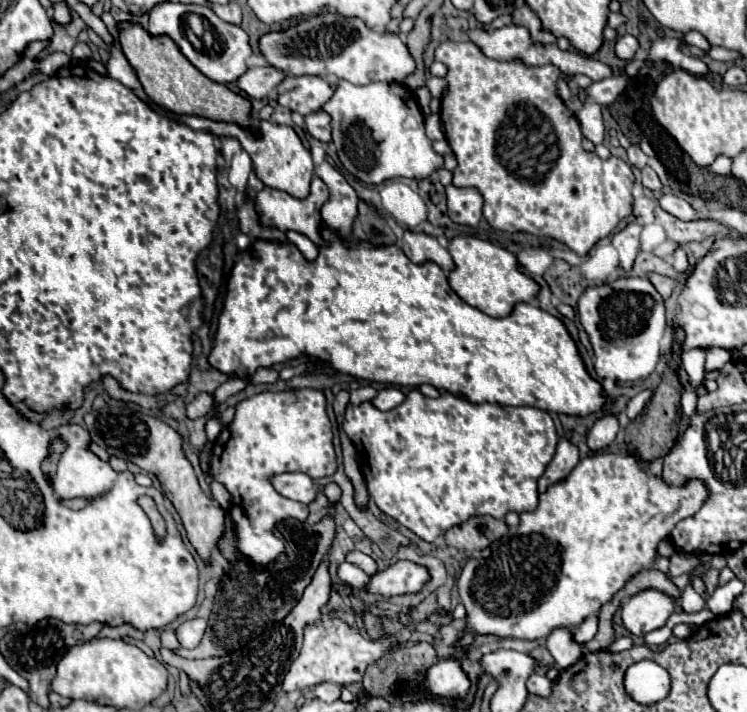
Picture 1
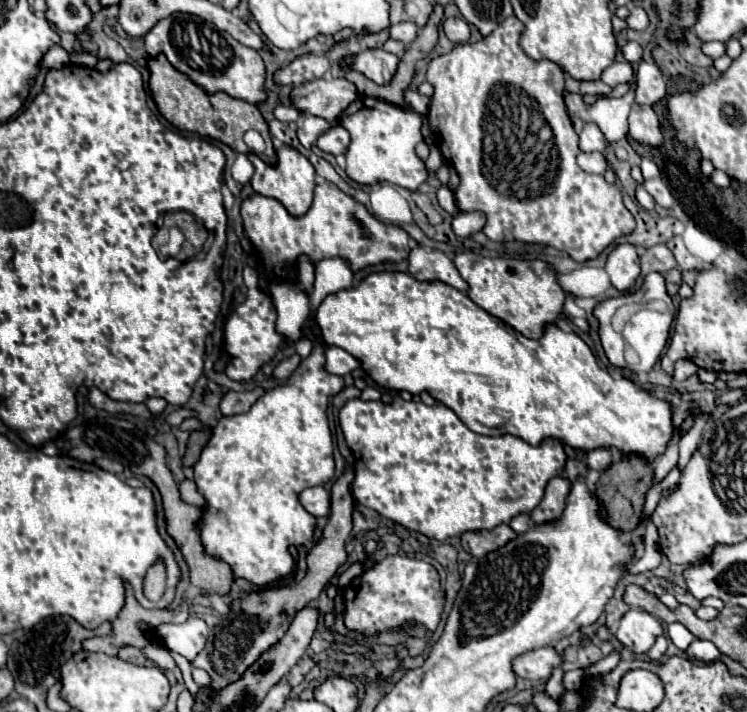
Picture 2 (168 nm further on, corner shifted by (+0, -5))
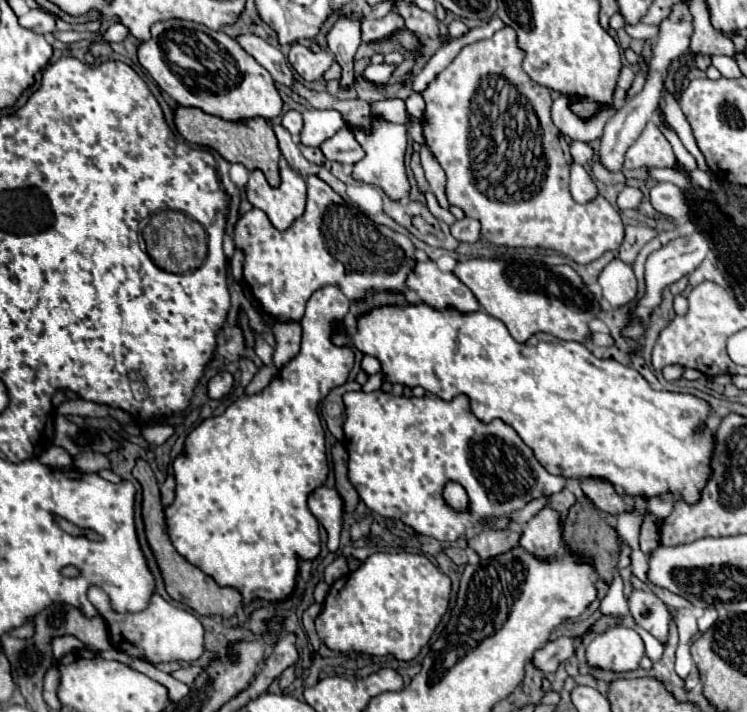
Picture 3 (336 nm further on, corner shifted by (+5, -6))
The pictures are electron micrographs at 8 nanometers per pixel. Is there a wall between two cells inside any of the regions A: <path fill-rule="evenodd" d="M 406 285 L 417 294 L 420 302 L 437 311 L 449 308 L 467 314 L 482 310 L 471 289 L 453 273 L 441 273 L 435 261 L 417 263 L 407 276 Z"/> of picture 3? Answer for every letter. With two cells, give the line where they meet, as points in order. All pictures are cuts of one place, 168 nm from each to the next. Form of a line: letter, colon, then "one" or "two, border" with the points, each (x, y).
A: one

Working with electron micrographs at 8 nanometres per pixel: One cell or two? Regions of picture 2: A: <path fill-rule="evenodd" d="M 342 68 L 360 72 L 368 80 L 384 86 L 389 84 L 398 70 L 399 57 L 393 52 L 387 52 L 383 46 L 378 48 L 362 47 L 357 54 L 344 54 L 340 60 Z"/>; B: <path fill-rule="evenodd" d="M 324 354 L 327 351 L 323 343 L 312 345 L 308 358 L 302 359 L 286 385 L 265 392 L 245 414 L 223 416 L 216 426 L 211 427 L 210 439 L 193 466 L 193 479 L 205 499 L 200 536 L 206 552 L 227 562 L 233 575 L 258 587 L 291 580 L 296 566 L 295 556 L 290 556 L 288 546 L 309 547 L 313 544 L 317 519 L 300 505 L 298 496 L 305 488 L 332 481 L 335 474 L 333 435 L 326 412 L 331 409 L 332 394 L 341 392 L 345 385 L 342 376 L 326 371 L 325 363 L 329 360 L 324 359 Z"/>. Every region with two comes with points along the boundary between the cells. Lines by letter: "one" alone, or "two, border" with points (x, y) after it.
A: one
B: one

